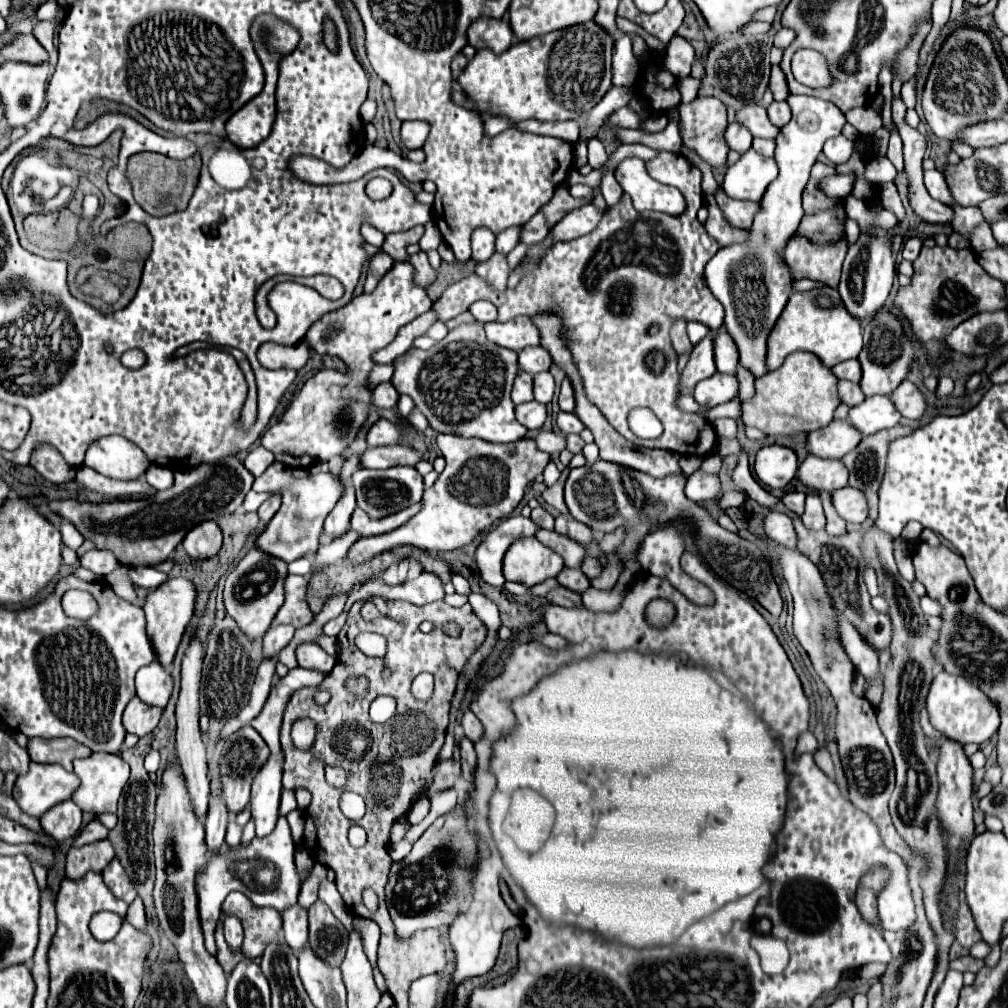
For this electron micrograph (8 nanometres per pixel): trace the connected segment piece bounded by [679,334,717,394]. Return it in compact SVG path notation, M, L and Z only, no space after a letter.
M709 334L693 348L685 370L681 372L681 378L679 378L681 394L693 392L697 382L713 376L715 372L717 372L717 368L715 368L715 360L711 356L711 334Z

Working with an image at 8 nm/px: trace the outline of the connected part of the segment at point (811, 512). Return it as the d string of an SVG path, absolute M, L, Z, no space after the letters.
M809 492L807 494L807 504L805 504L805 512L801 516L805 528L809 530L823 530L825 528L825 514L823 514L823 506L821 506L821 500L817 494Z

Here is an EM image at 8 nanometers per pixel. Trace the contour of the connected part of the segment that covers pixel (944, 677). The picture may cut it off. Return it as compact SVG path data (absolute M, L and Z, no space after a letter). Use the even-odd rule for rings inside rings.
M939 672L933 678L933 684L927 694L927 712L931 726L941 732L941 736L955 740L959 744L981 744L989 740L997 728L999 728L999 710L979 688L975 688L971 682L963 680L963 676L951 676L947 672Z

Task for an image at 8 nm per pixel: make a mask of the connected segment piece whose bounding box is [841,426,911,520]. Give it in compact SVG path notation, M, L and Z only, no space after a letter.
M893 426L883 432L865 436L859 446L841 460L843 466L849 470L849 486L861 490L867 498L871 520L877 520L877 492L883 480L889 444L909 432L911 428L907 426Z

